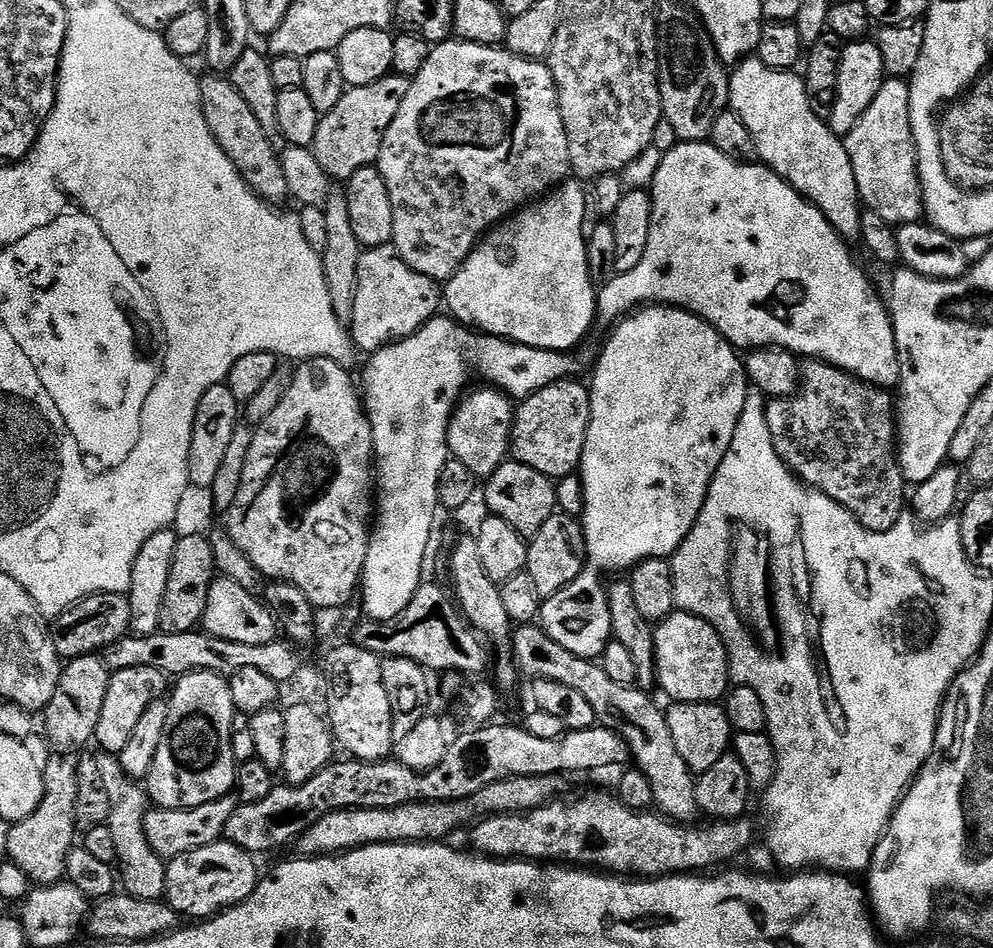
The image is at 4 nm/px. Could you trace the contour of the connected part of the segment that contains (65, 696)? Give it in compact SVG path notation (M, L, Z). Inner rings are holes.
M99 655L79 656L67 661L60 669L58 690L50 698L48 707L42 713L44 728L48 731L48 740L60 754L80 752L89 743L93 743L98 717L102 715L102 705L106 702L106 690L110 690L112 673Z

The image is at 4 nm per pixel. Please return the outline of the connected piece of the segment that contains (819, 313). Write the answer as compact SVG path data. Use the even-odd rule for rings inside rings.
M680 142L675 148L663 153L656 165L656 177L653 178L650 191L652 194L652 221L650 222L650 242L646 242L646 254L642 254L642 262L634 266L634 270L613 275L599 289L596 297L596 318L599 327L611 329L625 316L637 311L641 306L675 306L685 308L700 316L718 334L722 334L729 344L737 350L753 348L779 348L795 354L800 358L825 360L836 368L854 374L868 384L877 384L885 390L892 390L900 383L900 359L896 353L896 335L892 329L892 318L888 314L885 301L872 289L866 273L860 269L858 261L852 257L849 241L830 226L830 222L812 205L805 196L798 194L777 172L772 172L759 162L741 162L726 158L710 142Z

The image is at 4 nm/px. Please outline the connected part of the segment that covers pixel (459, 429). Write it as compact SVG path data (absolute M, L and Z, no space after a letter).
M482 387L484 388L478 389L477 392L469 391L456 405L452 421L448 423L448 451L476 477L487 478L494 470L498 470L498 466L503 464L509 455L514 404L499 388Z

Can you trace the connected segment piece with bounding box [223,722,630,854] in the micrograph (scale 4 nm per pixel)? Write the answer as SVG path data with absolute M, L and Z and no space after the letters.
M488 722L483 726L473 727L476 728L473 732L464 732L457 740L455 737L449 743L446 758L442 758L438 766L425 772L406 766L398 758L379 762L344 758L348 760L337 759L326 765L305 784L283 786L284 788L273 786L270 794L266 794L266 798L260 799L259 802L237 803L234 814L230 814L230 820L226 822L223 839L253 854L272 852L275 848L286 847L288 843L289 847L293 841L304 835L307 828L318 822L318 818L331 812L341 812L347 808L397 808L403 804L423 804L434 800L441 800L444 804L450 804L454 800L471 801L479 792L486 790L486 786L494 786L494 782L531 776L563 777L564 772L596 772L599 768L612 768L623 760L627 761L630 756L627 742L612 728L573 728L564 731L558 738L537 738L523 726L516 725L515 728L512 724L496 723Z

